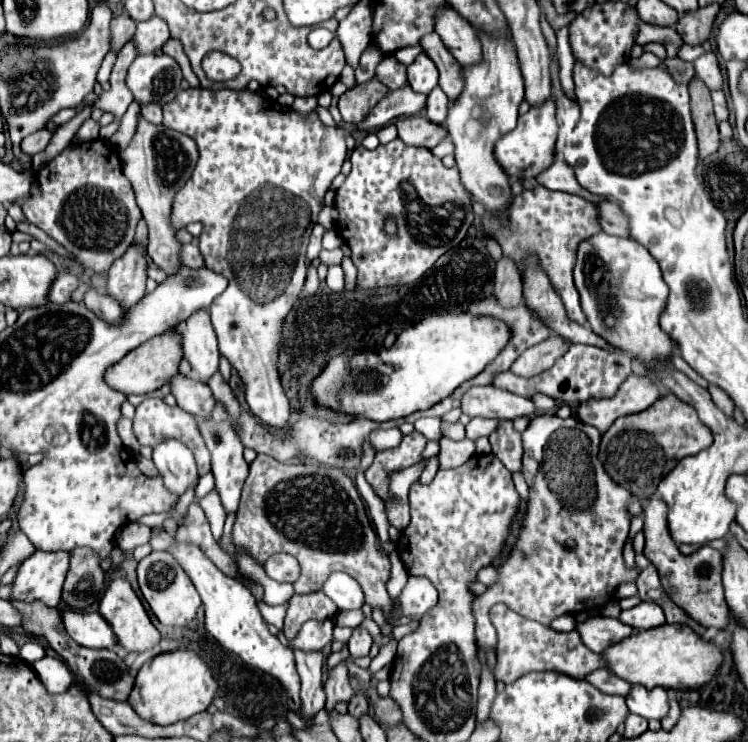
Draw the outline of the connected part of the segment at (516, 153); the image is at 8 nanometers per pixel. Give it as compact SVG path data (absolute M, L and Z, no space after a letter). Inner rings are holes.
M553 93L545 105L533 105L525 115L519 115L517 127L501 137L495 145L495 157L499 165L507 171L511 177L519 179L533 179L545 169L549 169L555 161L555 141L559 131L557 119L555 119L555 105L553 105Z

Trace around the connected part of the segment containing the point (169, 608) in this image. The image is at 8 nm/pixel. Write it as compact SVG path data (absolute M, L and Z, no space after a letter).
M151 551L145 559L141 559L137 565L137 579L145 601L149 603L151 611L161 621L161 625L185 627L193 621L197 609L201 607L199 593L193 581L187 577L187 573L181 569L181 565L169 551Z

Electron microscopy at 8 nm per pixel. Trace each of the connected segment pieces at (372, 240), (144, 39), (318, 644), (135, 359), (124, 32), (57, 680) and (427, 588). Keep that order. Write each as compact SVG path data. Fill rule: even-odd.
M395 139L387 145L379 145L369 151L363 145L357 145L351 153L353 169L347 175L345 183L337 189L335 207L339 211L335 231L349 245L351 259L359 269L357 289L375 289L375 287L391 287L391 285L407 285L419 279L443 253L451 247L459 245L467 235L469 225L473 223L471 195L459 181L457 169L447 169L439 157L435 157L429 149L409 147ZM385 221L397 221L397 233L385 233Z
M151 17L151 21L141 21L137 23L137 33L135 33L135 41L137 41L137 49L139 55L145 53L155 53L155 49L161 49L161 45L169 39L169 27L165 25L165 21L161 21L161 17Z
M331 619L325 621L307 621L299 635L289 643L295 649L311 651L311 649L323 649L333 641L333 627L335 623Z
M163 333L157 335L149 341L145 341L143 345L139 345L137 349L129 351L121 361L117 361L115 365L111 365L105 371L105 381L111 389L117 389L125 395L145 395L151 393L155 389L159 389L161 385L169 383L173 375L179 373L179 361L183 355L183 347L181 347L181 337L179 333Z
M121 13L119 17L115 17L111 21L111 37L113 37L113 43L111 43L111 49L119 51L135 33L135 21L129 19L125 13Z
M43 657L39 661L33 661L31 667L35 669L35 673L39 675L39 679L45 685L47 693L51 693L51 695L63 693L63 689L69 689L71 683L73 683L71 671L61 659Z
M409 577L403 593L399 595L399 609L403 615L421 619L437 603L437 589L427 577Z

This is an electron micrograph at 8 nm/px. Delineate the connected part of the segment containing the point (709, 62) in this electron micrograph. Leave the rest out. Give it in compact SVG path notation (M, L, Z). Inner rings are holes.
M705 53L695 61L695 71L697 77L701 81L705 81L705 85L713 91L713 89L721 89L723 87L723 75L719 69L719 61L715 53Z

